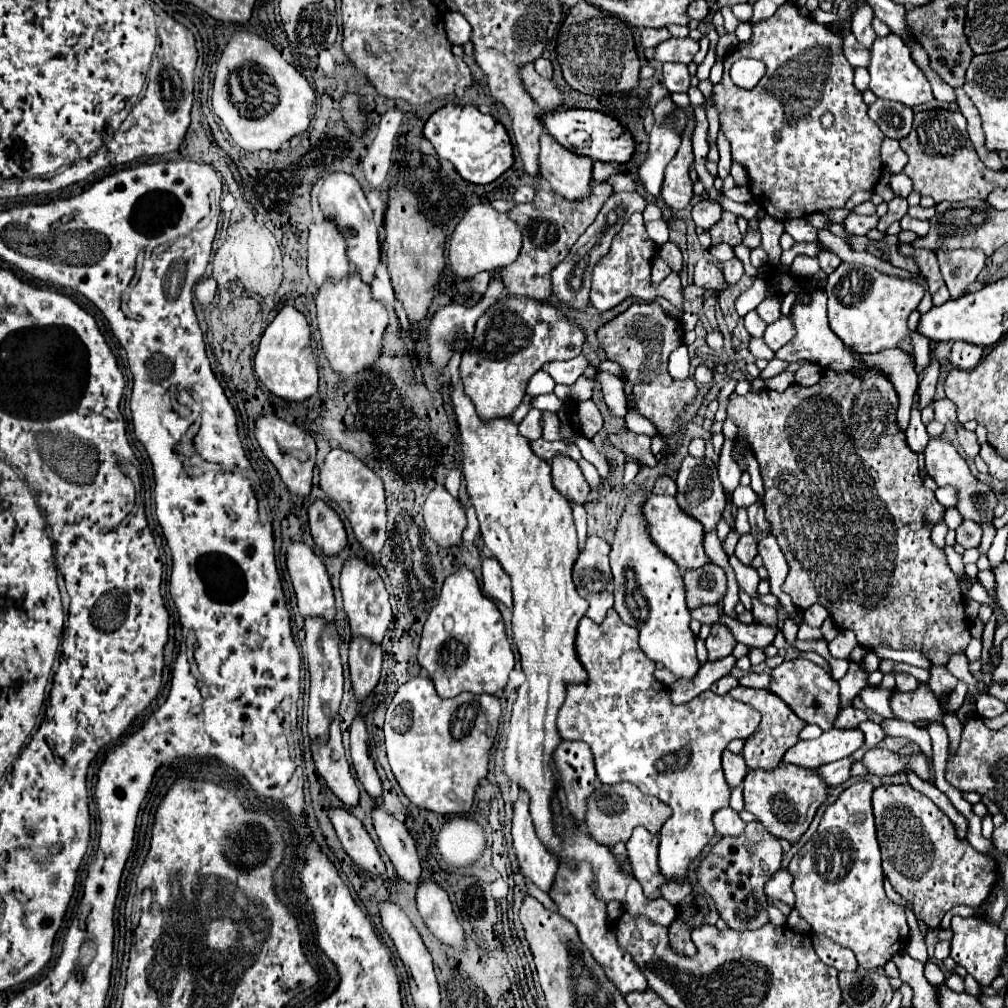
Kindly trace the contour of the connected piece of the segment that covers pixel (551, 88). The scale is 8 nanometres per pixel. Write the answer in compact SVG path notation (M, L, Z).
M533 63L521 65L519 67L519 77L523 81L523 87L529 91L533 101L541 105L543 111L553 111L553 109L559 109L563 105L561 91L555 87L553 81L537 75Z

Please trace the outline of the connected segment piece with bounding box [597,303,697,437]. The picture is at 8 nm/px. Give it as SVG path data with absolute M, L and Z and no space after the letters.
M633 303L627 311L619 313L615 319L597 329L597 341L607 359L623 367L625 395L633 409L653 421L663 437L677 431L679 413L687 403L693 401L697 393L693 377L679 381L673 379L667 371L667 359L671 351L683 343L683 329L679 319L669 317L659 303Z

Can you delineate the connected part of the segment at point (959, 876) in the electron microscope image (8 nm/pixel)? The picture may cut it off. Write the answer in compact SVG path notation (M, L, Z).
M909 783L881 785L873 791L873 815L883 855L883 873L891 881L893 889L903 895L909 905L913 905L915 915L923 919L927 927L939 927L943 915L955 905L979 907L981 903L985 903L999 875L995 861L989 855L975 851L965 839L959 839L955 825L927 795L915 791Z

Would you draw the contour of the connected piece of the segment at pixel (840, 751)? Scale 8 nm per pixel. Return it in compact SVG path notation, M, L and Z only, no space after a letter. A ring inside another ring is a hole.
M831 729L825 731L819 739L799 741L793 745L783 761L791 765L799 765L805 769L817 769L825 763L851 757L863 745L863 733L859 729Z

